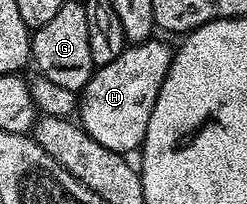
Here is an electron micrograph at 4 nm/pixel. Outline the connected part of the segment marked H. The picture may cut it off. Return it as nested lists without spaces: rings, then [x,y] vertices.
[[[146,40],[136,44],[126,45],[123,53],[115,56],[111,64],[96,67],[91,80],[79,94],[79,125],[93,140],[97,140],[104,148],[124,156],[140,151],[147,136],[147,124],[151,120],[151,112],[155,108],[155,100],[159,96],[159,88],[163,88],[163,80],[169,71],[169,65],[174,51],[169,50],[165,42]]]

